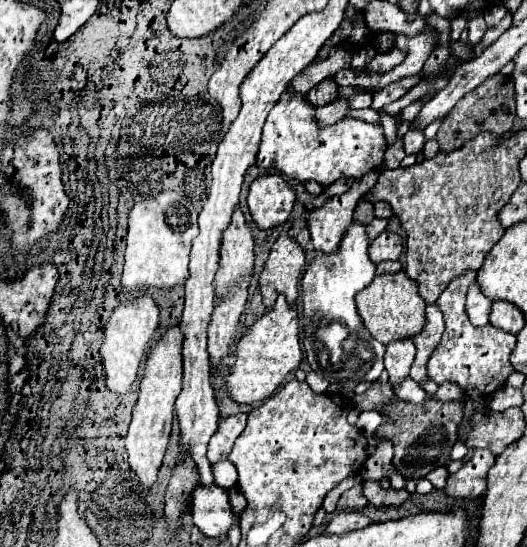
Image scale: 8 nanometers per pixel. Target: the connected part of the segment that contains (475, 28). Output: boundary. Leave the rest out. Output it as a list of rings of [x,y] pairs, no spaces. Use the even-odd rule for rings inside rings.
[[[482,16],[472,18],[468,22],[468,40],[470,40],[470,44],[478,44],[482,40],[482,36],[484,36],[486,30],[488,30],[488,26],[486,26],[486,22],[484,22]]]

